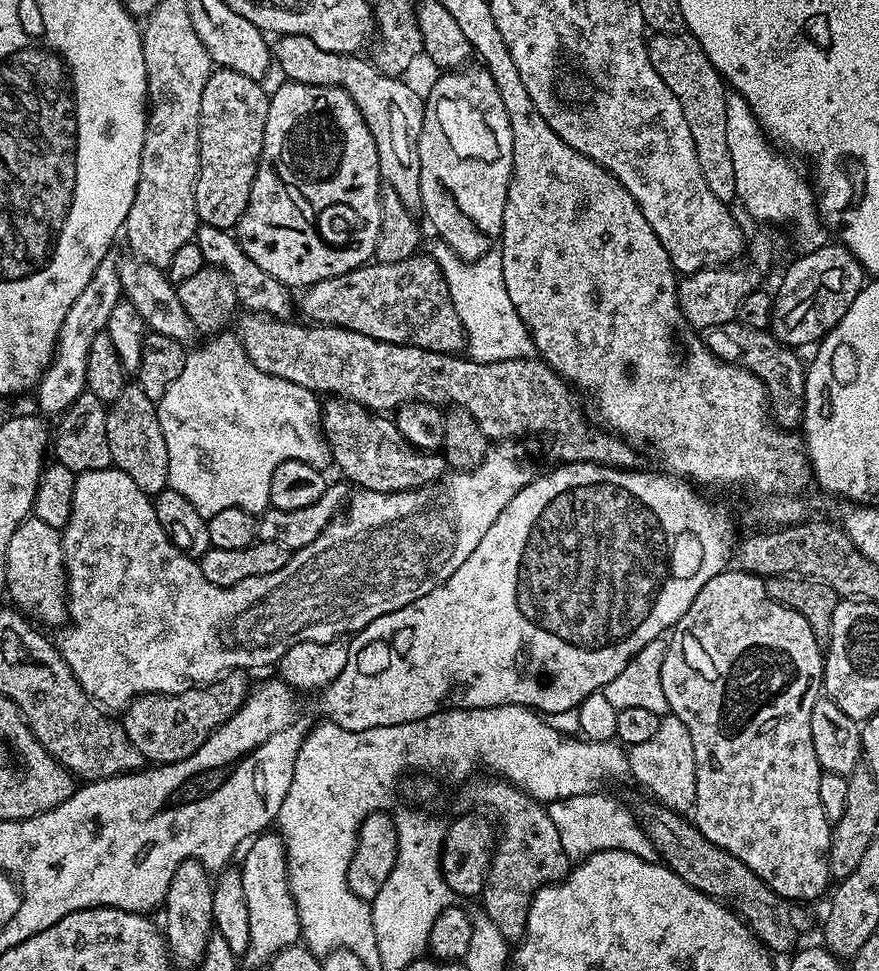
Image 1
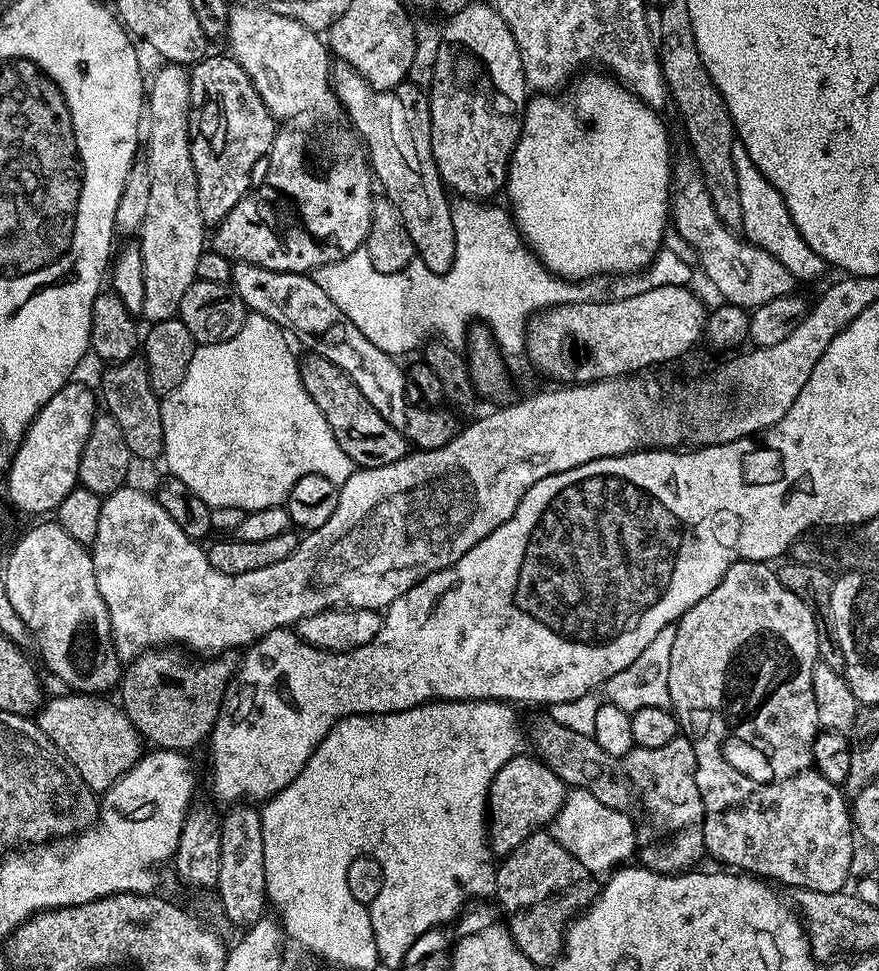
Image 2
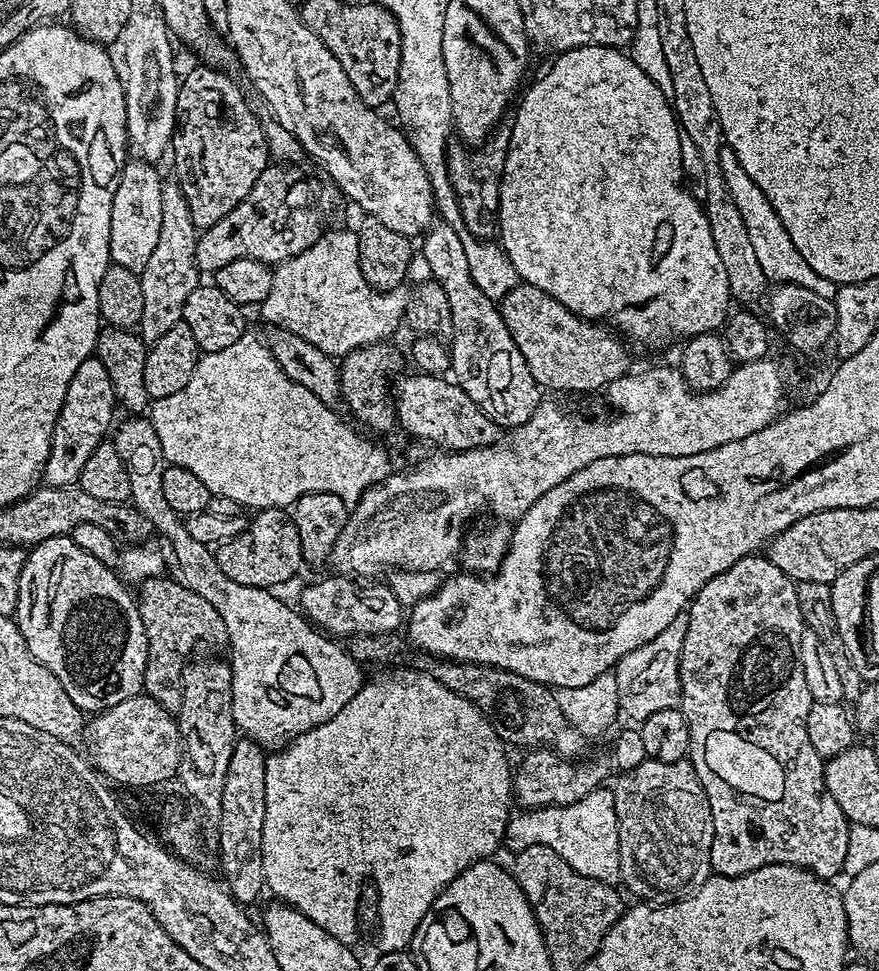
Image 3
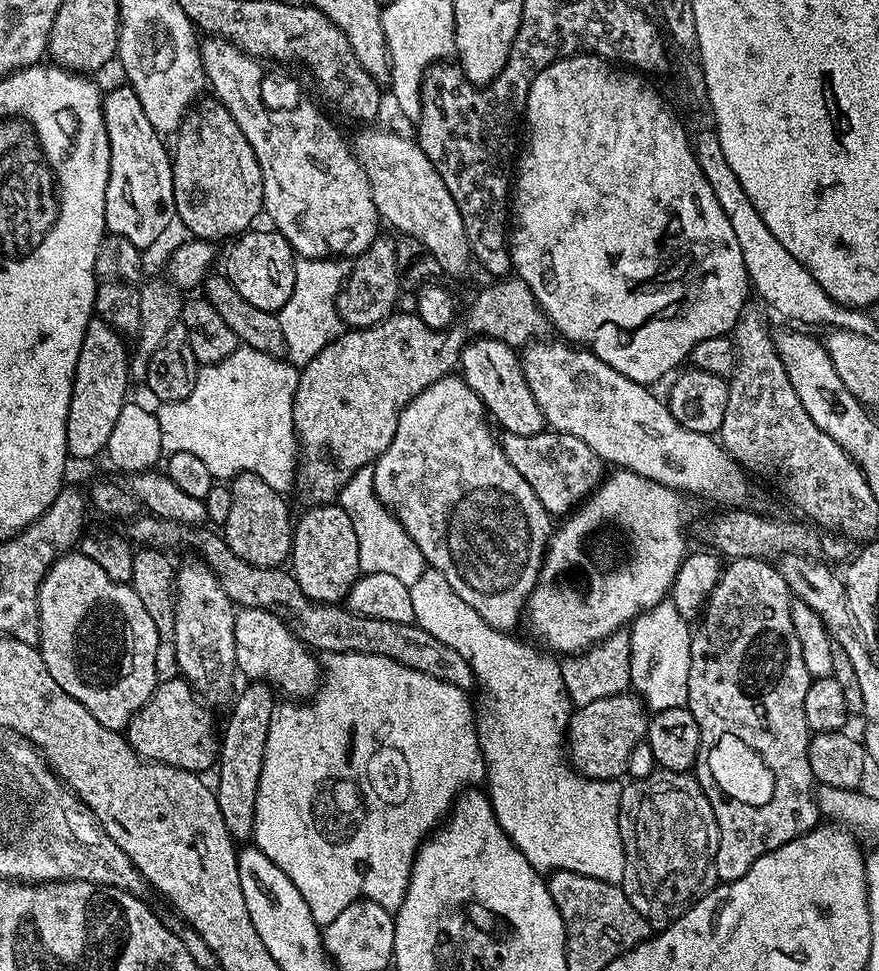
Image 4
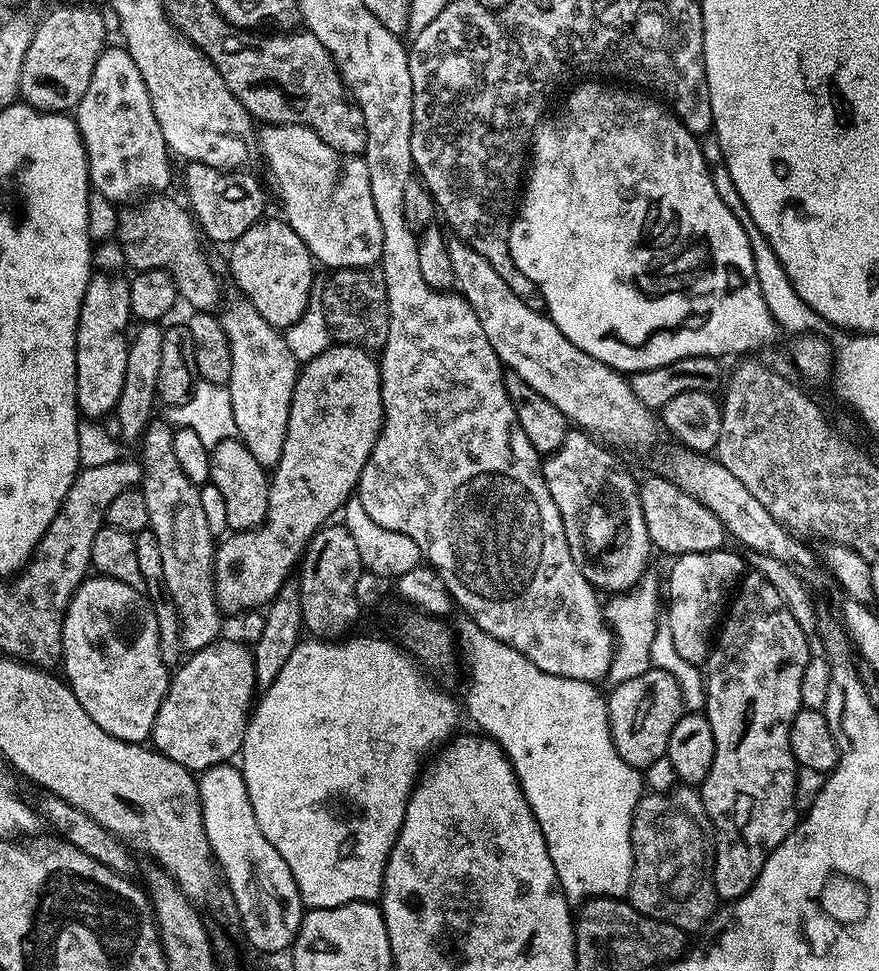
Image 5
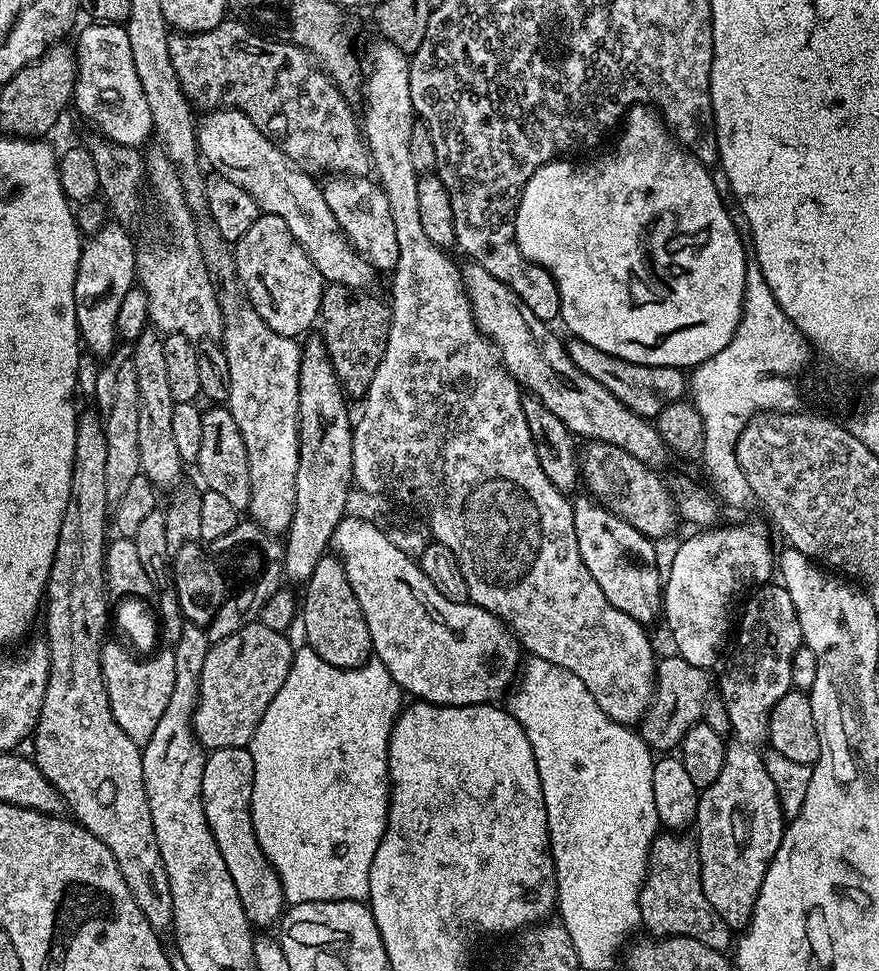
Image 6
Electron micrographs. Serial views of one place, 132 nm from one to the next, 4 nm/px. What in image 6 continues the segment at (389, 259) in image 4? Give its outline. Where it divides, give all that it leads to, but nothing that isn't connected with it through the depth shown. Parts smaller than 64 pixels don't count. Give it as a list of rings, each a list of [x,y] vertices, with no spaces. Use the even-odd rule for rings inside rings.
[[[328,284],[322,294],[318,332],[328,347],[336,376],[349,397],[360,398],[367,392],[374,370],[378,370],[378,362],[384,357],[388,327],[392,324],[389,305],[372,295],[376,294],[341,284]]]

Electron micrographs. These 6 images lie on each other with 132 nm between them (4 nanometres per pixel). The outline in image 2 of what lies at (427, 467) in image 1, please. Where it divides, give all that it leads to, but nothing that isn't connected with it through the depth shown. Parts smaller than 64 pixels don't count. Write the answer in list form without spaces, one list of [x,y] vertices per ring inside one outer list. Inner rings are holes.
[[[308,354],[305,357],[305,360],[303,357],[299,361],[302,386],[306,386],[306,394],[314,398],[314,406],[322,410],[322,418],[326,418],[334,438],[338,438],[342,450],[352,459],[353,465],[377,468],[398,462],[408,455],[410,445],[407,438],[394,430],[394,426],[390,426],[390,422],[386,422],[386,418],[382,418],[382,414],[378,414],[378,410],[374,410],[374,406],[370,406],[366,398],[362,398],[362,390],[354,386],[345,372],[338,370],[334,362],[321,356]]]

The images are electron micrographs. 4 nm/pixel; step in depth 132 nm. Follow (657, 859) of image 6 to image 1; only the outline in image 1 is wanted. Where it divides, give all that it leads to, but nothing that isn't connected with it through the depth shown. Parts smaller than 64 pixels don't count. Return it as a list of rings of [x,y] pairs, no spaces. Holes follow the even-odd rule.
[[[671,714],[663,717],[658,726],[658,730],[654,730],[654,734],[650,734],[650,738],[646,738],[646,742],[638,742],[638,746],[628,748],[626,755],[628,757],[628,771],[631,779],[634,778],[638,783],[645,784],[660,799],[657,801],[663,807],[677,814],[691,813],[694,802],[696,801],[694,742],[690,742],[690,730],[686,730],[686,726],[678,717]]]

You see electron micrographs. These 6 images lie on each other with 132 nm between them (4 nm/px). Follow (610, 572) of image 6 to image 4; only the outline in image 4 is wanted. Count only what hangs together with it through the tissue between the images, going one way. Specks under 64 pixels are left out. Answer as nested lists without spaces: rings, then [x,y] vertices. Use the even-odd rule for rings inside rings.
[[[545,430],[538,434],[504,432],[502,443],[506,458],[510,458],[510,464],[522,474],[522,478],[526,478],[526,482],[530,482],[534,494],[538,494],[542,506],[549,514],[567,513],[573,507],[572,500],[586,500],[600,487],[606,475],[605,461],[594,454],[594,450],[590,450],[582,438],[574,438],[574,434],[555,430]]]

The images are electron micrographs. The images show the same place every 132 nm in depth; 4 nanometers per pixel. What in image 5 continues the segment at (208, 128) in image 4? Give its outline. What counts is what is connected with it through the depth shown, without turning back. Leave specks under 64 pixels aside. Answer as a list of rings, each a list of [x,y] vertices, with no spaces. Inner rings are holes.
[[[194,163],[185,168],[188,168],[184,172],[184,192],[188,195],[186,204],[209,241],[212,239],[224,246],[231,245],[265,215],[264,188],[248,170],[225,170]]]

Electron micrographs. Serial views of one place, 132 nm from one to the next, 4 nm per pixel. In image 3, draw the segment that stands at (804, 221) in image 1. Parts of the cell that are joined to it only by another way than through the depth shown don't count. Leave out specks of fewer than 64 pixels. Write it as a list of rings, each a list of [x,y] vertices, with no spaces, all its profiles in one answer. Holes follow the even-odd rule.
[[[721,147],[720,165],[722,178],[728,187],[728,196],[734,198],[734,206],[738,206],[742,222],[746,222],[746,231],[750,234],[754,254],[762,266],[762,274],[766,274],[769,282],[804,286],[806,290],[814,290],[814,294],[822,294],[822,298],[835,301],[838,285],[830,282],[830,278],[822,278],[822,274],[813,270],[806,262],[806,258],[798,254],[798,246],[794,246],[790,234],[786,234],[786,226],[782,226],[782,218],[778,218],[774,206],[770,206],[770,198],[766,198],[766,194],[762,194],[760,187],[754,183],[754,178],[750,178],[750,174],[742,170],[742,162],[738,162],[732,148]]]

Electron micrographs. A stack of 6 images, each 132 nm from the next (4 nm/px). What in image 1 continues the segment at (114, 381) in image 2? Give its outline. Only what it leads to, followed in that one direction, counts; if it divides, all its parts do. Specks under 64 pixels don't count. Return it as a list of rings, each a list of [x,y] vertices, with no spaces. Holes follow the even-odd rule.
[[[128,382],[125,383],[122,394],[118,394],[118,398],[114,398],[114,402],[107,405],[106,414],[106,442],[110,442],[114,467],[129,476],[138,485],[138,490],[153,498],[168,487],[170,474],[170,454],[166,454],[166,438],[162,438],[162,426],[158,422],[156,406],[157,401],[146,398],[146,390],[142,390],[139,383]]]

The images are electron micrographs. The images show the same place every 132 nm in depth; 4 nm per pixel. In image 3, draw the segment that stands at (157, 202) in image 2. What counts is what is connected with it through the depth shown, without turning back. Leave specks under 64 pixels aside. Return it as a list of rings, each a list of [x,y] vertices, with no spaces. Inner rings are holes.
[[[175,182],[162,183],[162,226],[158,230],[158,242],[154,245],[154,254],[150,254],[150,262],[146,262],[143,272],[139,273],[142,282],[142,318],[138,331],[149,346],[162,338],[162,334],[166,334],[170,326],[184,319],[186,298],[190,298],[190,294],[194,294],[194,290],[202,283],[202,273],[196,266],[197,235],[198,229],[194,226],[194,218],[190,218],[190,206],[186,206],[186,194],[182,194],[180,185]]]

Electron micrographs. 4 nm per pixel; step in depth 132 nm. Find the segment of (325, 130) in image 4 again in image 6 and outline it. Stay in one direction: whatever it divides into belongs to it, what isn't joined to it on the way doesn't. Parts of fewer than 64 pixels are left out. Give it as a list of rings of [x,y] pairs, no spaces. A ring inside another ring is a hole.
[[[332,174],[325,180],[328,181],[322,184],[322,191],[326,206],[330,206],[330,214],[334,214],[344,237],[377,270],[384,270],[384,268],[388,268],[387,270],[395,269],[398,262],[398,238],[394,238],[394,217],[390,215],[390,202],[386,202],[386,194],[380,189],[379,183],[368,176],[346,176],[343,174]]]

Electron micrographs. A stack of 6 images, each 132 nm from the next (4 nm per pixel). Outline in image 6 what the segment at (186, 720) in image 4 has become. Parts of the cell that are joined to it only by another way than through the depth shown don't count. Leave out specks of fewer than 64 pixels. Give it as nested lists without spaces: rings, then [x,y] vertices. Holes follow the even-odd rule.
[[[253,622],[238,630],[238,634],[230,634],[230,638],[217,640],[211,645],[206,654],[206,662],[203,663],[200,692],[197,694],[197,704],[192,716],[192,729],[203,749],[248,748],[251,745],[254,730],[262,714],[266,714],[266,706],[274,702],[274,694],[282,690],[282,682],[286,682],[286,674],[290,672],[294,644],[288,638],[285,633]]]

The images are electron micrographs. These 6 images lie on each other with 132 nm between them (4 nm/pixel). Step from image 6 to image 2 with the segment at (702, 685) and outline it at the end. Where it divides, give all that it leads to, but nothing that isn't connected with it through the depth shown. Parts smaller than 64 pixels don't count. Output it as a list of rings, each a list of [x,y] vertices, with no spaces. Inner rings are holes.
[[[524,755],[510,758],[510,762],[498,770],[488,791],[488,846],[496,858],[509,856],[514,849],[522,846],[522,842],[526,842],[526,838],[530,838],[530,834],[551,825],[569,794],[558,774],[554,774],[543,759]]]

